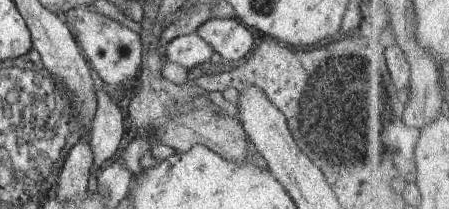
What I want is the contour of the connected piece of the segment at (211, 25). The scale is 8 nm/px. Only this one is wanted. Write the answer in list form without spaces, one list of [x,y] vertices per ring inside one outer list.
[[[210,17],[199,26],[196,33],[215,52],[219,52],[230,66],[249,54],[255,44],[253,34],[235,18]]]

